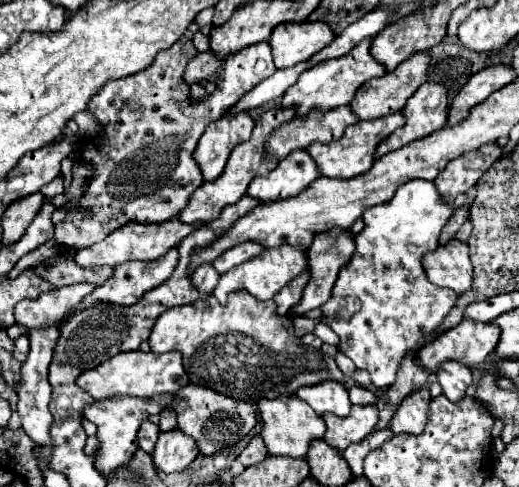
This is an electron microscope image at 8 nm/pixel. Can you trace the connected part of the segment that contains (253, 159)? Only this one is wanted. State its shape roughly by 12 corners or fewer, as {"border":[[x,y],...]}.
{"border":[[271,108],[251,138],[237,144],[217,180],[203,182],[179,214],[181,222],[209,222],[267,176],[277,160],[265,138],[295,116]]}

